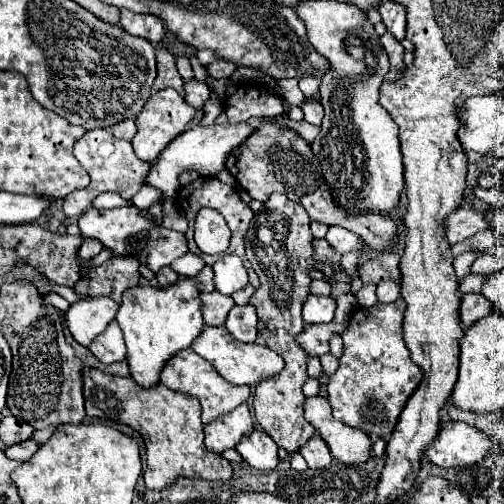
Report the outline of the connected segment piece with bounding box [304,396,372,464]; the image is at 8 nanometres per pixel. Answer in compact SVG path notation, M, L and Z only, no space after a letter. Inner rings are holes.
M322 396L306 398L304 418L314 426L314 430L324 438L332 456L346 464L362 464L370 458L372 440L362 430L354 430L338 420L334 420L330 404Z

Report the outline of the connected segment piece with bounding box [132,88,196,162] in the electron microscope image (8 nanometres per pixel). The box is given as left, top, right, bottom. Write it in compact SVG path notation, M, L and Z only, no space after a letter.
M166 88L166 90L154 92L150 96L150 100L146 102L144 110L136 118L138 132L132 140L136 156L144 162L154 162L158 158L158 154L168 146L168 142L174 140L178 134L182 134L186 130L186 126L194 118L194 114L196 114L196 110L192 110L192 106L186 104L186 100L176 90Z

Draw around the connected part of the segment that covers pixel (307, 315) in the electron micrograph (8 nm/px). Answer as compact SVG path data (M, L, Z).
M314 296L306 298L302 306L302 320L306 324L320 324L320 322L332 322L336 312L336 300L330 296Z

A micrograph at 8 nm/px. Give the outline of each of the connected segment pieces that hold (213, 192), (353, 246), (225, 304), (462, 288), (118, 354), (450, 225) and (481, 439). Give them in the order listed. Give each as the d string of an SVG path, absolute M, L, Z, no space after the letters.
M198 178L198 180L194 180L194 182L192 182L192 184L188 184L188 186L184 186L184 188L178 192L176 202L178 202L180 210L186 214L188 222L190 222L188 232L186 232L186 238L188 238L188 248L190 248L190 252L200 254L200 258L202 258L208 266L212 266L212 264L216 262L216 256L202 254L202 250L196 246L196 242L194 242L194 238L192 238L192 222L196 220L198 210L200 210L200 208L204 208L204 206L214 208L214 210L218 210L218 212L224 216L224 220L226 220L228 228L232 230L232 238L230 238L230 246L228 246L226 254L236 254L236 256L240 256L240 258L244 260L244 266L246 266L246 270L248 270L248 284L250 284L250 286L254 286L254 288L258 288L258 286L260 286L258 276L256 276L256 272L252 270L252 266L250 266L248 258L244 256L244 234L246 234L246 230L248 230L248 226L250 226L250 222L252 222L252 218L254 218L254 212L250 210L250 206L248 206L248 204L244 204L244 202L240 200L238 192L236 192L234 188L230 188L230 186L222 184L222 182L220 182L220 180L216 180L216 178Z
M330 226L328 234L326 234L326 240L340 254L348 254L348 252L360 250L364 246L364 242L354 232L350 232L350 230L342 228L342 226Z
M216 290L202 292L202 314L208 326L222 326L232 306L234 306L234 300L230 296L218 294Z
M468 272L464 278L458 280L458 292L460 292L460 294L468 294L468 292L480 294L486 278L488 278L488 276L482 276L482 274L476 274L476 272Z
M113 320L102 334L94 338L94 344L88 346L88 350L102 362L102 364L112 364L120 362L126 356L126 346L122 338L122 330L118 322Z
M458 208L446 218L446 236L450 244L462 242L486 228L488 228L488 222L484 218L484 212L476 208Z
M442 422L434 442L424 450L424 456L442 468L462 468L480 462L492 448L490 438L462 422Z

